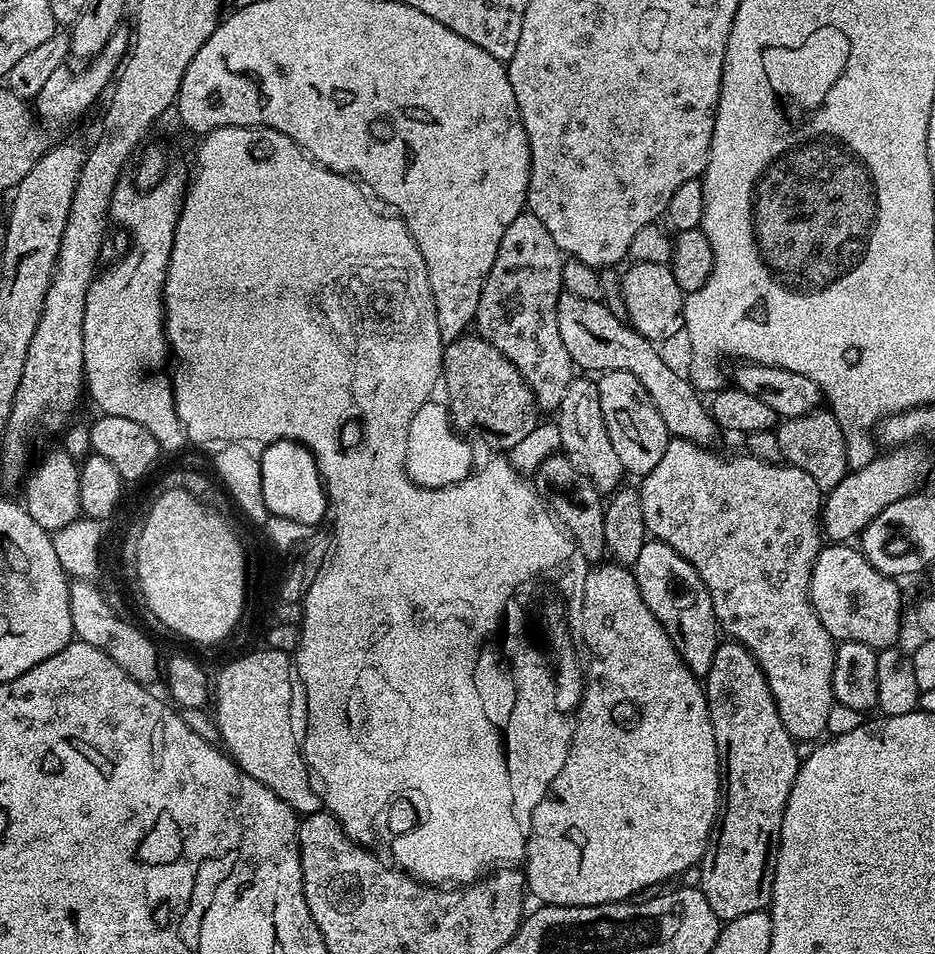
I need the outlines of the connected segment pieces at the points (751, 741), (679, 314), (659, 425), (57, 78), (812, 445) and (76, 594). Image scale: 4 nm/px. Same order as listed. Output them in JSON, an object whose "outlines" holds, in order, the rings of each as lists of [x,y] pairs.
{"outlines":[[[[735,642],[717,643],[706,677],[706,695],[720,759],[722,799],[718,823],[698,868],[698,887],[710,902],[710,910],[727,922],[765,911],[772,903],[774,846],[780,842],[786,802],[801,762],[795,754],[796,741],[782,726],[768,680],[748,648]]],[[[635,262],[623,269],[620,281],[622,282],[622,298],[626,298],[628,311],[627,323],[635,328],[638,334],[653,342],[672,340],[681,335],[684,327],[684,297],[686,293],[678,286],[671,267],[654,262]]],[[[605,372],[599,377],[596,389],[602,402],[602,418],[606,418],[606,430],[610,434],[610,442],[614,442],[614,450],[622,462],[625,473],[643,478],[666,454],[666,446],[670,433],[662,422],[662,414],[654,406],[654,402],[646,394],[642,382],[629,372]]],[[[127,27],[116,29],[114,35],[102,46],[102,50],[93,60],[83,65],[81,72],[68,72],[67,67],[54,70],[49,80],[43,84],[42,90],[34,97],[34,112],[41,121],[49,120],[52,124],[64,124],[75,116],[80,116],[100,96],[100,91],[107,89],[113,83],[118,69],[123,65],[130,51],[130,32]]],[[[814,410],[798,418],[781,419],[774,431],[781,457],[798,470],[806,470],[806,474],[818,482],[821,490],[830,490],[838,486],[838,482],[842,482],[842,478],[849,473],[846,433],[840,428],[843,428],[841,421],[836,419],[831,410]]],[[[75,579],[69,583],[70,590],[70,616],[73,635],[83,644],[94,646],[95,649],[102,650],[124,673],[134,678],[142,685],[152,684],[158,676],[158,652],[149,638],[129,619],[121,618],[110,608],[107,603],[105,593],[94,586],[93,581]]]]}

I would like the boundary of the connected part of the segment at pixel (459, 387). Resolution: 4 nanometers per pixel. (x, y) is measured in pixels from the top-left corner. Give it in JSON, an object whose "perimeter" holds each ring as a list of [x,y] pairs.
{"perimeter":[[[465,334],[445,345],[441,375],[448,392],[446,405],[450,420],[457,431],[468,434],[470,430],[486,430],[496,436],[496,442],[503,450],[509,450],[538,425],[539,411],[527,382],[517,368],[483,336]]]}

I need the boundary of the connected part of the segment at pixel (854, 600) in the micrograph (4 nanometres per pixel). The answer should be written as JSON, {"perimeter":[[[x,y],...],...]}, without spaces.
{"perimeter":[[[832,542],[821,547],[810,580],[810,598],[822,626],[839,642],[862,642],[875,648],[890,648],[900,636],[900,588],[893,577],[870,566],[859,547]]]}

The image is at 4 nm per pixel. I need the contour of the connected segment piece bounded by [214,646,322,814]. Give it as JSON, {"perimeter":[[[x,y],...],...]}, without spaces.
{"perimeter":[[[267,646],[261,649],[230,661],[220,677],[215,677],[214,719],[220,732],[219,743],[240,769],[262,782],[266,790],[274,790],[286,806],[298,814],[319,812],[322,796],[319,791],[312,792],[310,769],[304,762],[298,732],[292,729],[293,661],[282,650]]]}

